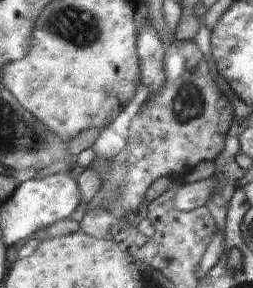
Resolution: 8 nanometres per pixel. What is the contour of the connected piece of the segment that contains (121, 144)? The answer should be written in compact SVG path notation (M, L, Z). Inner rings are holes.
M140 85L130 103L110 122L98 135L91 146L100 159L113 159L122 149L127 147L130 121L138 116L140 107L150 99L150 90L146 85Z

